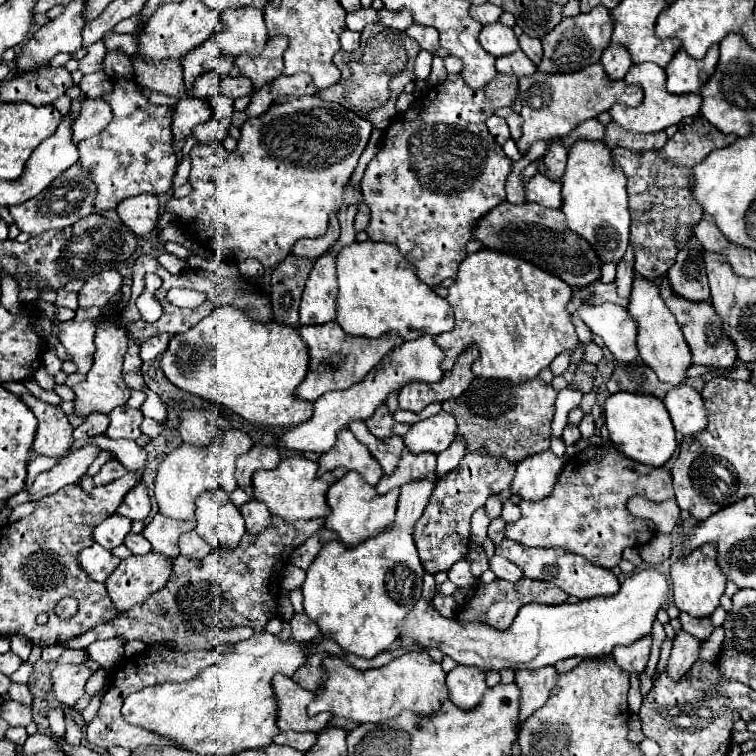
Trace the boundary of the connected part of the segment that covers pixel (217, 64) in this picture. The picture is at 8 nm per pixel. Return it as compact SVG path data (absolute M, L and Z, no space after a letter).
M211 36L199 48L187 52L181 58L181 66L183 66L185 94L191 96L191 86L201 74L217 70L221 76L227 76L233 68L233 58L227 58L227 56L219 54L219 42L215 42L213 36Z

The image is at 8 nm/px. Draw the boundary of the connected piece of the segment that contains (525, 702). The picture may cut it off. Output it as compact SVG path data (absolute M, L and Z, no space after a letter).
M545 666L543 670L517 670L515 684L521 688L521 716L523 722L535 710L539 710L557 682L557 670L553 666Z

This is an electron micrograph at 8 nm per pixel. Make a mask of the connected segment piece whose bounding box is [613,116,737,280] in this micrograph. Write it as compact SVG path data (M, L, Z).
M703 116L693 124L681 126L679 132L667 140L663 150L651 152L631 152L625 148L615 148L619 166L627 176L629 194L629 214L631 214L631 244L635 250L635 270L647 280L665 276L675 264L675 226L697 224L703 216L703 208L697 204L691 192L693 168L709 156L715 148L725 148L737 140L735 134L721 134Z

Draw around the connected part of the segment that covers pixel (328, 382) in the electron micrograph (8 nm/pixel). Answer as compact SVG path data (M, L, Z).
M327 322L327 324L319 324L319 326L301 326L299 332L309 346L311 362L309 362L309 372L307 372L305 380L297 388L297 396L303 400L309 400L309 402L315 402L327 390L345 390L345 388L361 382L365 378L365 374L373 366L377 366L379 360L389 350L393 350L395 346L399 346L403 342L403 338L399 338L397 334L387 334L387 336L381 336L375 340L361 338L361 336L349 336L341 330L341 326L337 322Z

